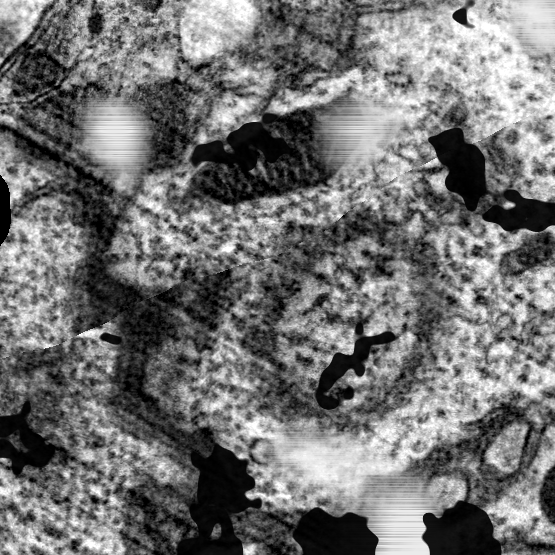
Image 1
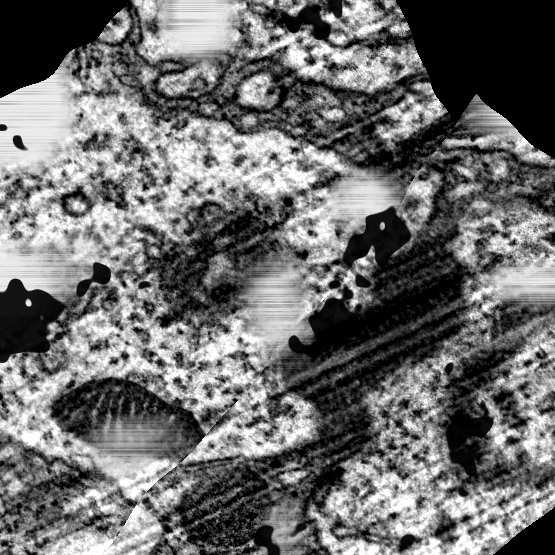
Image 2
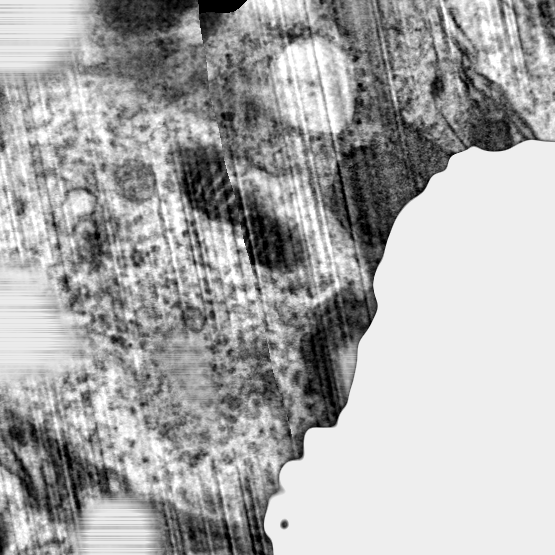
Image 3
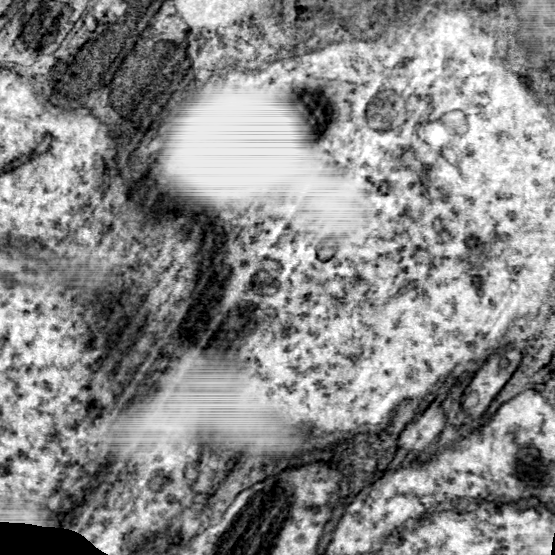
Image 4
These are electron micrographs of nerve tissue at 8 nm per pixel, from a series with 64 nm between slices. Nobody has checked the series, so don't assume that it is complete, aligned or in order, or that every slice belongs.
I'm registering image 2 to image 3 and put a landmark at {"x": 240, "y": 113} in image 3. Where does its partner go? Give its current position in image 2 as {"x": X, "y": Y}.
{"x": 49, "y": 500}

